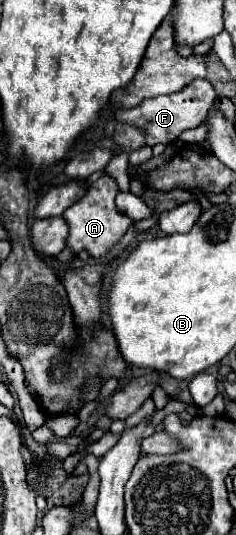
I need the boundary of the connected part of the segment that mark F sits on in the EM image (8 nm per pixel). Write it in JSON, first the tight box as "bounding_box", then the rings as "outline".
{"bounding_box":[118,78,216,146],"outline":[[[196,78],[196,82],[190,82],[188,86],[184,86],[184,90],[178,90],[176,94],[166,94],[166,96],[160,96],[160,98],[148,98],[140,106],[134,106],[134,108],[120,108],[118,120],[130,122],[138,128],[144,128],[148,146],[170,144],[184,130],[196,128],[206,120],[208,108],[214,104],[214,98],[216,98],[216,92],[210,86],[210,82],[204,80],[204,78]]]}

